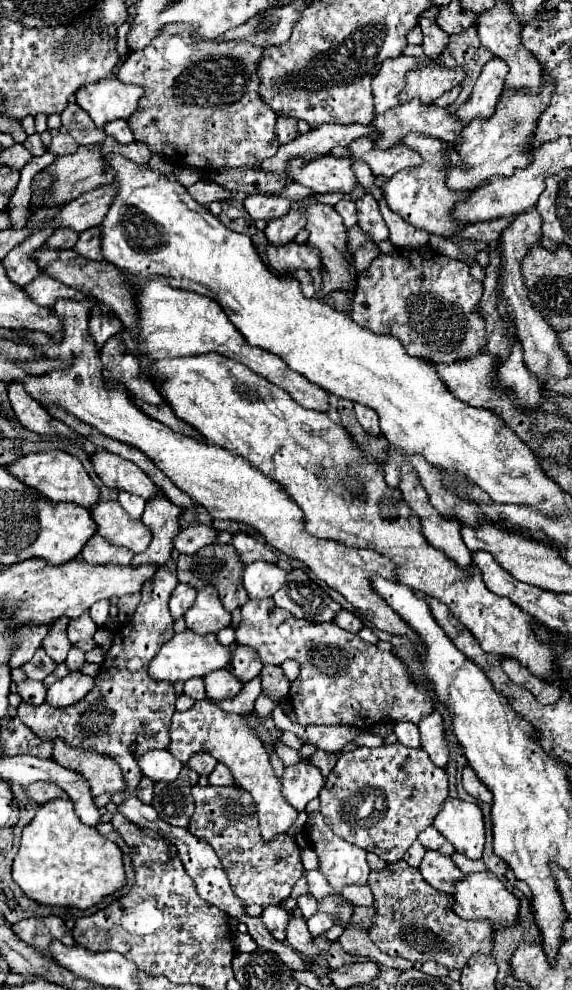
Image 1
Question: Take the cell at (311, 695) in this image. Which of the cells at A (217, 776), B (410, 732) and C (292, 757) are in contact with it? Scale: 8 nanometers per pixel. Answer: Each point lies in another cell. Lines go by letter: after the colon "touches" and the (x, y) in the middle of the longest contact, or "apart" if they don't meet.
A: apart
B: touches (406, 721)
C: apart

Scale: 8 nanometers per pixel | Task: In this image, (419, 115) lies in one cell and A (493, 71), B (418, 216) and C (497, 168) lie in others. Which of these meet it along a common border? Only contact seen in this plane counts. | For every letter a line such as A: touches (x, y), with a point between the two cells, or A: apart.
A: touches (459, 119)
B: touches (426, 136)
C: touches (460, 135)

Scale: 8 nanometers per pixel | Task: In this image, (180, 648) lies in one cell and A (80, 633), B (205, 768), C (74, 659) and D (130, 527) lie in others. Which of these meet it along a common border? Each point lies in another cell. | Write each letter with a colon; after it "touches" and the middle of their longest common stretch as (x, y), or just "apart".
A: apart
B: apart
C: apart
D: apart

